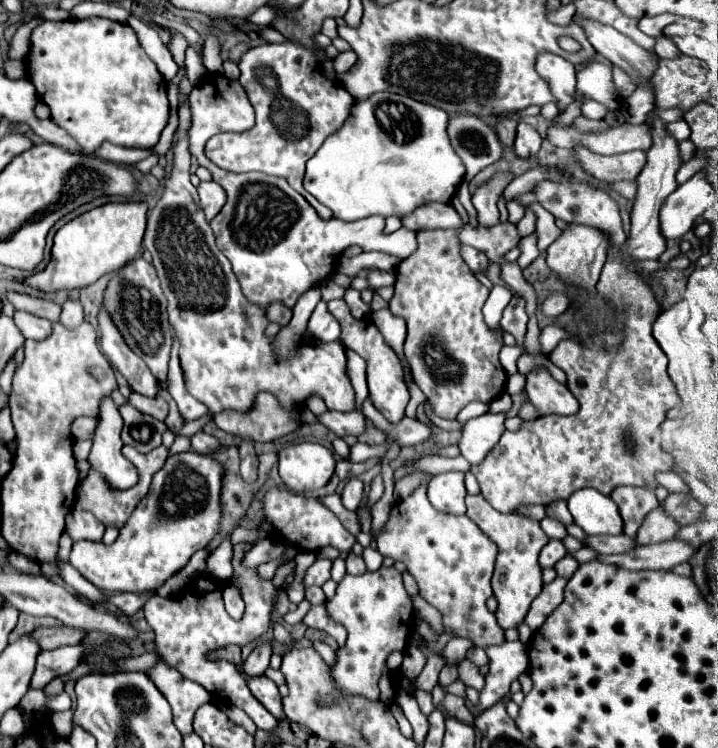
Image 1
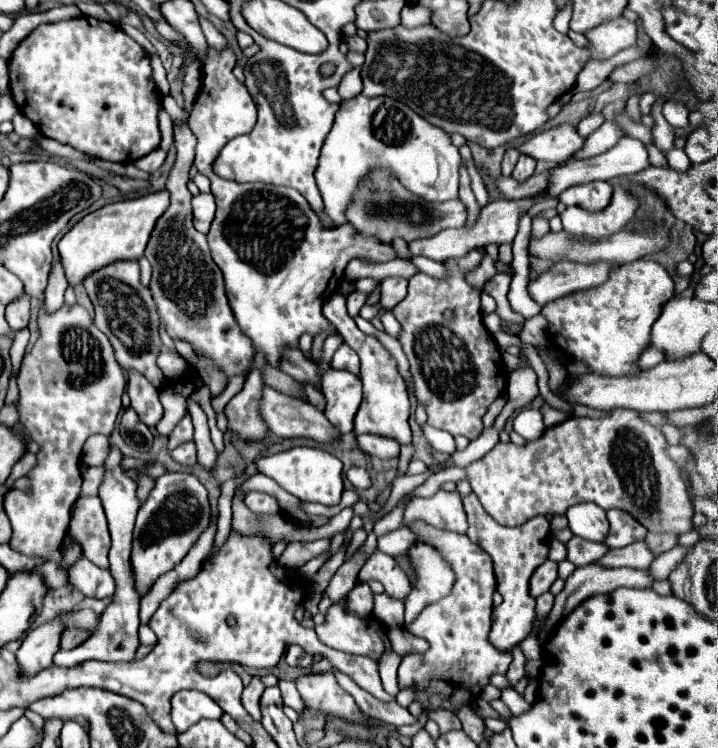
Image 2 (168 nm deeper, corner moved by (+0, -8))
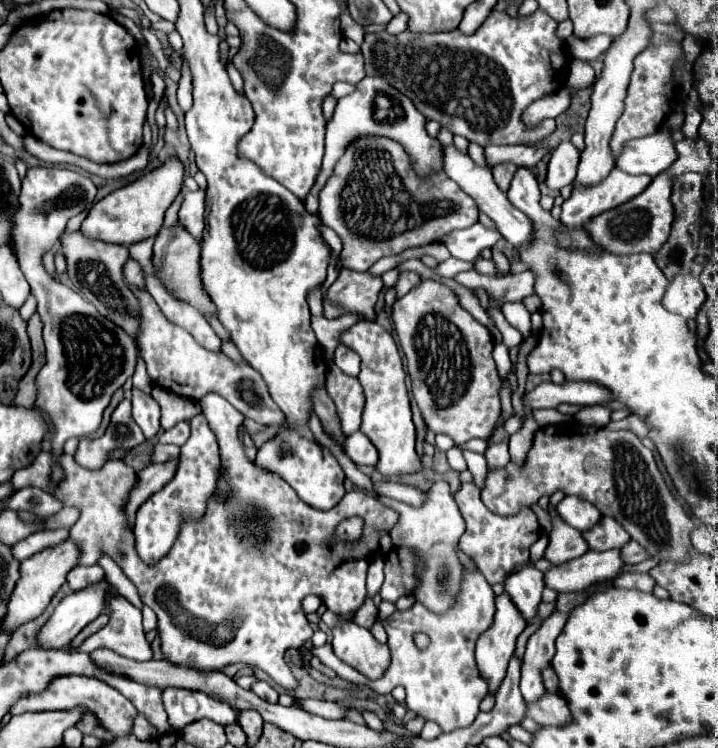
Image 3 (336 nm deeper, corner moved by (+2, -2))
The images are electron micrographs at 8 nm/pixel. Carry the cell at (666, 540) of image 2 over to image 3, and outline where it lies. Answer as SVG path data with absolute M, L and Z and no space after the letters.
M634 541L626 543L626 545L620 549L620 553L622 553L622 561L624 561L626 565L640 563L640 561L644 561L644 559L648 557L646 551L642 551L642 547L638 547L638 543L634 543Z

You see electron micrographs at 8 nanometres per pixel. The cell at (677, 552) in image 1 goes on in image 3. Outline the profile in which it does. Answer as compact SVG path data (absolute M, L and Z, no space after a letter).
M570 593L570 595L558 595L556 611L542 623L542 627L530 637L524 653L522 663L522 679L520 679L520 691L526 699L526 703L536 703L544 693L542 685L542 671L550 665L556 647L554 641L560 635L566 615L570 613L570 607L576 607L578 603L584 603L584 593Z

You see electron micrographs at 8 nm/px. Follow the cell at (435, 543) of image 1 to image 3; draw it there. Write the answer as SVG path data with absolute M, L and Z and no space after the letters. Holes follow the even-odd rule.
M466 571L458 603L450 611L446 611L446 615L434 615L432 611L426 611L426 607L422 607L420 603L414 603L410 609L400 613L400 619L382 621L388 633L386 645L390 647L390 665L380 679L366 679L350 665L342 663L334 655L330 643L314 647L312 655L334 669L338 677L358 685L368 685L376 693L390 693L396 685L402 685L406 689L406 705L410 711L424 719L436 721L444 731L454 731L460 727L468 727L476 719L480 711L480 701L488 693L486 681L478 677L478 667L474 665L474 647L476 639L494 621L494 613L496 607L492 587L486 583L486 579L482 579L480 571ZM416 633L426 633L430 637L430 645L426 649L416 647Z

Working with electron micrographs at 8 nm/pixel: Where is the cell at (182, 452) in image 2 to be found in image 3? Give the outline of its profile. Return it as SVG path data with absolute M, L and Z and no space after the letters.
M158 443L158 445L154 445L154 451L152 451L152 455L150 455L150 461L152 461L152 463L162 463L162 461L166 461L166 459L172 459L174 455L180 455L180 447Z

